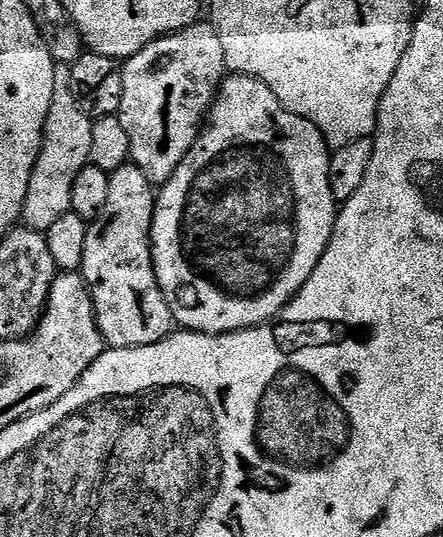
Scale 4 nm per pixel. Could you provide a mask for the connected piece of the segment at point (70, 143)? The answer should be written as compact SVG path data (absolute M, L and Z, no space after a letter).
M58 65L55 69L55 97L51 97L51 113L47 113L45 136L31 181L27 185L27 197L21 210L24 226L33 231L47 232L59 217L70 214L71 185L84 167L90 166L91 129L94 120L79 109L75 93L71 93L71 73L69 67Z

